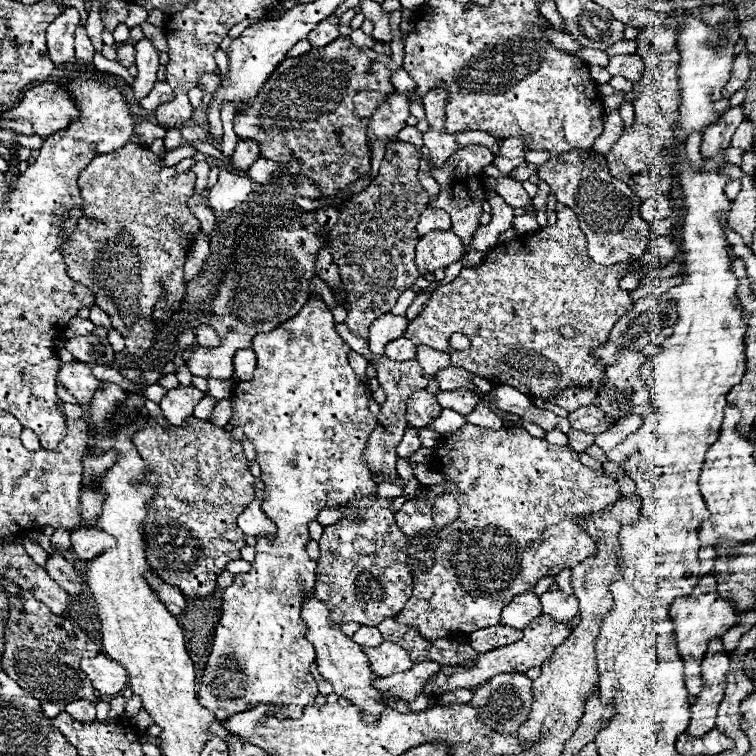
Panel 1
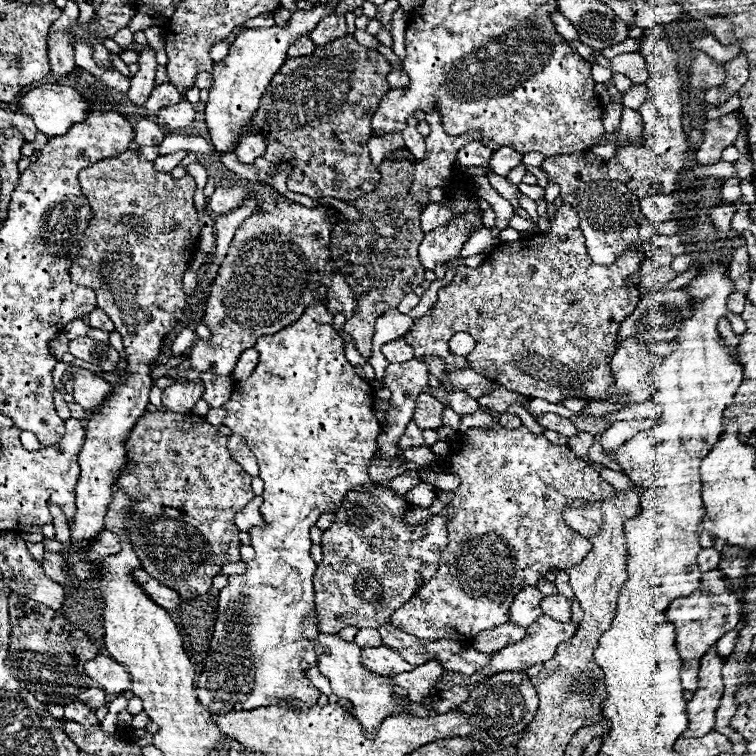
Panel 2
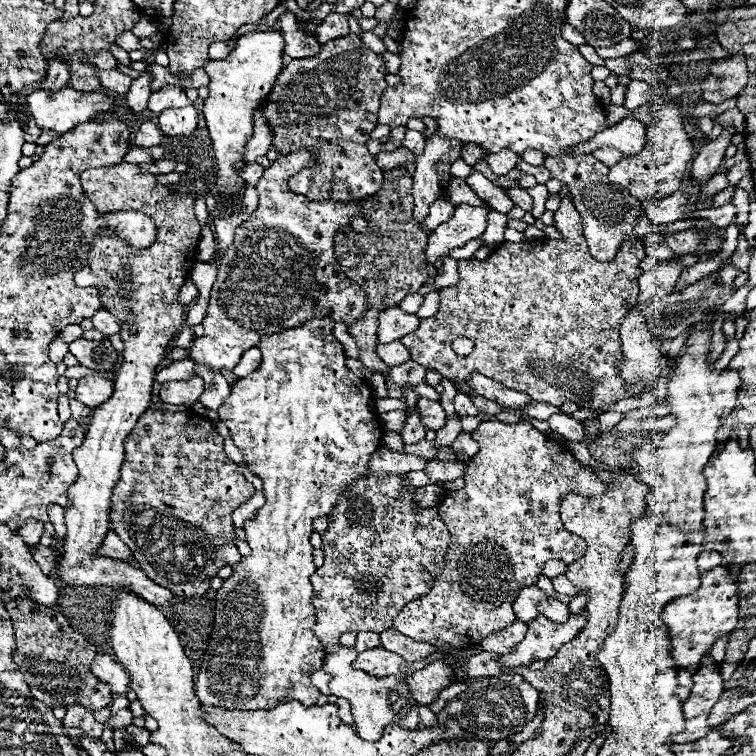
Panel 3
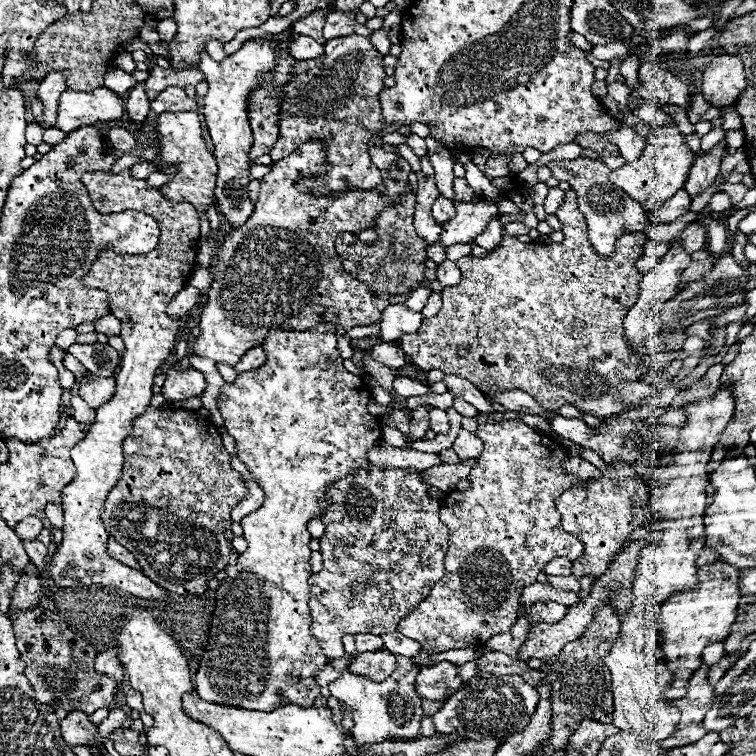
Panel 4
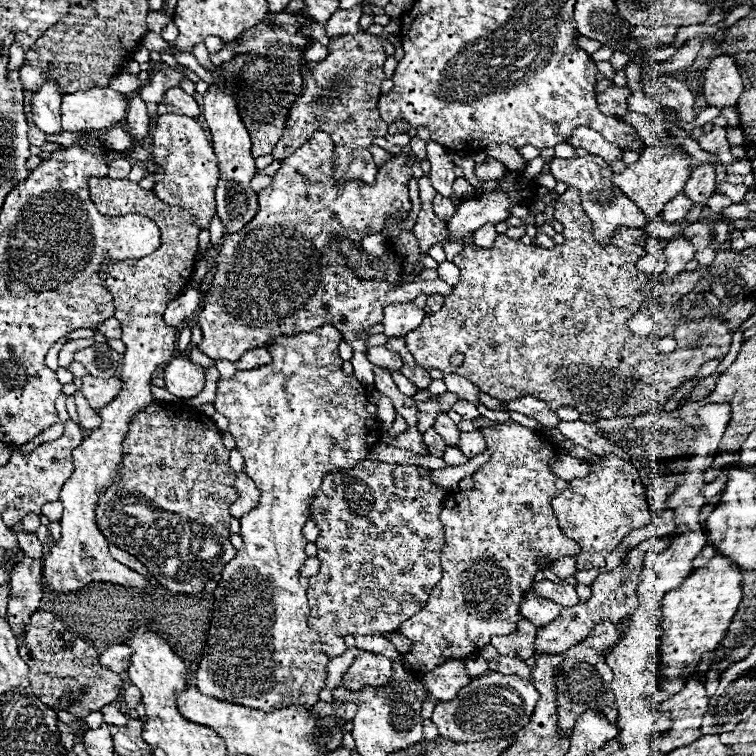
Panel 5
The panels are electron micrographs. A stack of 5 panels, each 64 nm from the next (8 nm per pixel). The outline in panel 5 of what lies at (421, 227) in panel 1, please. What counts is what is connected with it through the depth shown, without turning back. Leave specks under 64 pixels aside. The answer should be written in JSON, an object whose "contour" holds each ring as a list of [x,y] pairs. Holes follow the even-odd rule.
{"contour":[[[436,194],[434,196],[434,212],[436,212],[436,216],[438,218],[442,218],[442,220],[448,220],[448,218],[452,218],[454,216],[454,202],[450,200],[450,198],[446,198],[446,196],[442,196],[442,194]]]}

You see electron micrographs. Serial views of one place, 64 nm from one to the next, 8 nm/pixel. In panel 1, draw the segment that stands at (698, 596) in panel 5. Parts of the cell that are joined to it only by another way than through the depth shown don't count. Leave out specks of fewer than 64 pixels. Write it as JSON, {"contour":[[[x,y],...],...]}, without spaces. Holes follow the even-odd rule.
{"contour":[[[698,584],[694,594],[686,596],[686,598],[676,598],[670,604],[668,614],[670,614],[670,618],[672,618],[674,626],[676,626],[676,646],[678,646],[680,658],[684,662],[684,674],[682,674],[684,686],[688,690],[688,694],[697,695],[703,689],[701,680],[702,660],[698,659],[697,661],[694,658],[702,658],[706,654],[710,640],[720,638],[722,634],[726,634],[726,630],[736,626],[738,610],[736,610],[736,606],[728,598],[722,598],[712,586],[708,588],[704,584]],[[698,626],[712,626],[712,628],[698,628]],[[702,638],[704,638],[704,642],[702,642]]]}

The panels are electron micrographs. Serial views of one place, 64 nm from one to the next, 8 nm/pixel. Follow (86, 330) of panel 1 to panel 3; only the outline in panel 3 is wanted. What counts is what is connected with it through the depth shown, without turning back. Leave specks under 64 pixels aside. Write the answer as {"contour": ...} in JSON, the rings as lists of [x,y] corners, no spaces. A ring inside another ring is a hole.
{"contour":[[[78,324],[68,326],[68,328],[64,328],[64,330],[60,332],[60,340],[62,340],[62,342],[66,342],[66,344],[70,344],[70,342],[78,340],[80,336],[82,336],[82,328],[80,328]]]}

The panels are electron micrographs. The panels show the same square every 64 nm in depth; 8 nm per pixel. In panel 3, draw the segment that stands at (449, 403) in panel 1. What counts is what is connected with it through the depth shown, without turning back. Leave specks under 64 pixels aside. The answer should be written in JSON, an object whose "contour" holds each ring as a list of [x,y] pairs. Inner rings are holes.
{"contour":[[[456,394],[454,408],[456,408],[458,416],[478,416],[478,408],[470,402],[470,398],[466,394]]]}

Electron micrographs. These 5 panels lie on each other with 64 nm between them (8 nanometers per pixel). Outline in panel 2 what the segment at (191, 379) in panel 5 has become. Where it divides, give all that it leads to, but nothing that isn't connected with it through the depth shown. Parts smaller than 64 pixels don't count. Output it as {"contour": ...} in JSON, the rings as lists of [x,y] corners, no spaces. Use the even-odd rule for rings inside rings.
{"contour":[[[174,382],[162,390],[162,402],[170,412],[188,414],[202,398],[204,386],[196,382]]]}

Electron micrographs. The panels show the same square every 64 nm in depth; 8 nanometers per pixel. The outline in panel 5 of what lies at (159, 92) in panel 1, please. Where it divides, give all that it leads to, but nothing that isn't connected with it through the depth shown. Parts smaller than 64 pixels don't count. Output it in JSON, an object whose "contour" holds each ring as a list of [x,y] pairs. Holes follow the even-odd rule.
{"contour":[[[170,88],[162,102],[158,104],[158,114],[180,114],[180,116],[190,116],[190,118],[200,118],[200,106],[198,102],[186,94],[182,88]]]}

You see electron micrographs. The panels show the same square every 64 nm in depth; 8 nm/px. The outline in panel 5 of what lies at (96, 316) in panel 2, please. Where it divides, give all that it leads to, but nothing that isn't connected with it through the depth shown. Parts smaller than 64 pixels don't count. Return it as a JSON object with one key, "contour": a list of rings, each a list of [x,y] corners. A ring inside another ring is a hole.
{"contour":[[[110,318],[106,322],[102,322],[98,326],[98,332],[104,334],[106,338],[122,338],[122,330],[120,330],[120,322],[116,318]]]}

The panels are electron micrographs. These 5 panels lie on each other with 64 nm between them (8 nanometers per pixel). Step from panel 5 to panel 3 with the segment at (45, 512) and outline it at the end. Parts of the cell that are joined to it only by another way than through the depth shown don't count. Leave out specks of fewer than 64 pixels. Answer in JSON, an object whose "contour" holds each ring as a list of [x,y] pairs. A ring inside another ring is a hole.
{"contour":[[[48,506],[48,516],[50,522],[54,524],[54,530],[60,538],[64,538],[66,534],[66,526],[64,526],[64,508],[62,506]]]}

